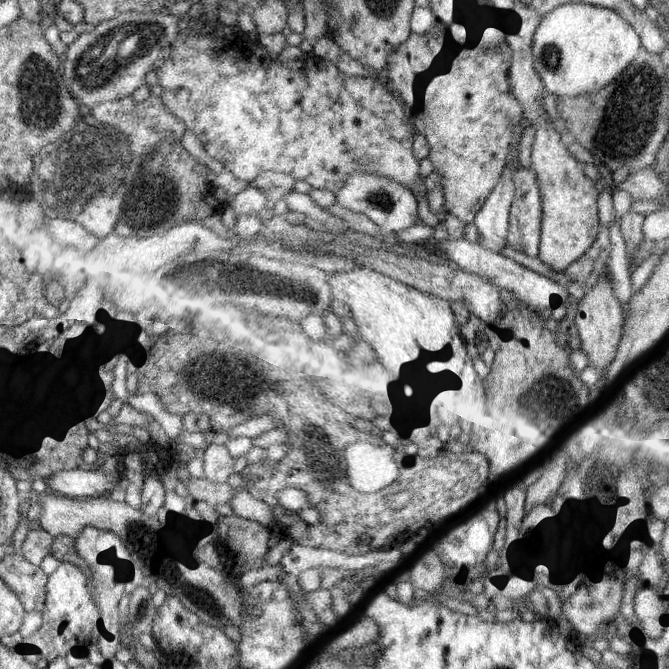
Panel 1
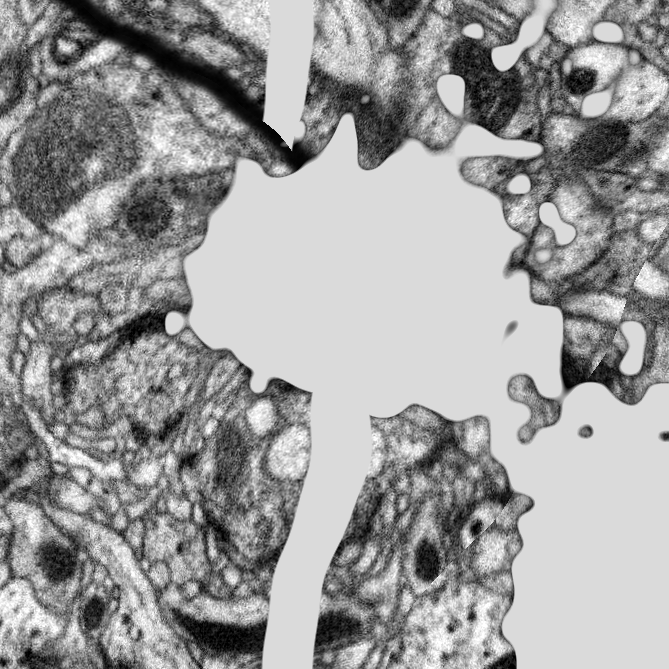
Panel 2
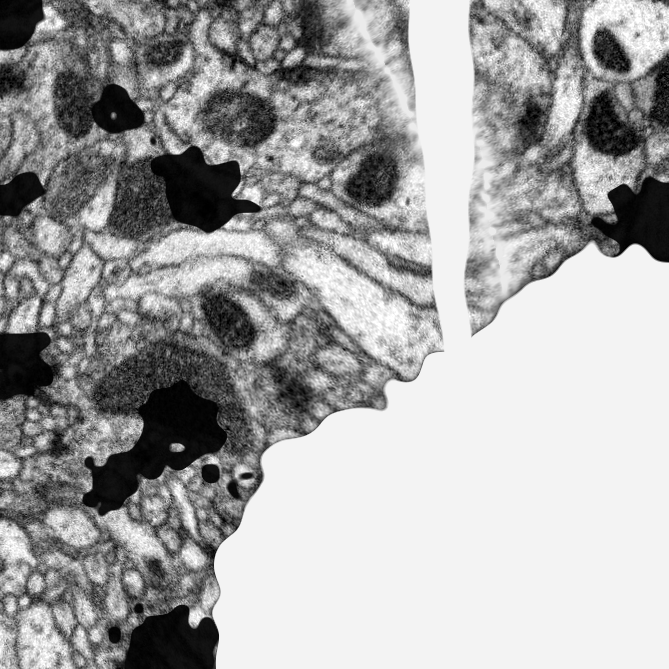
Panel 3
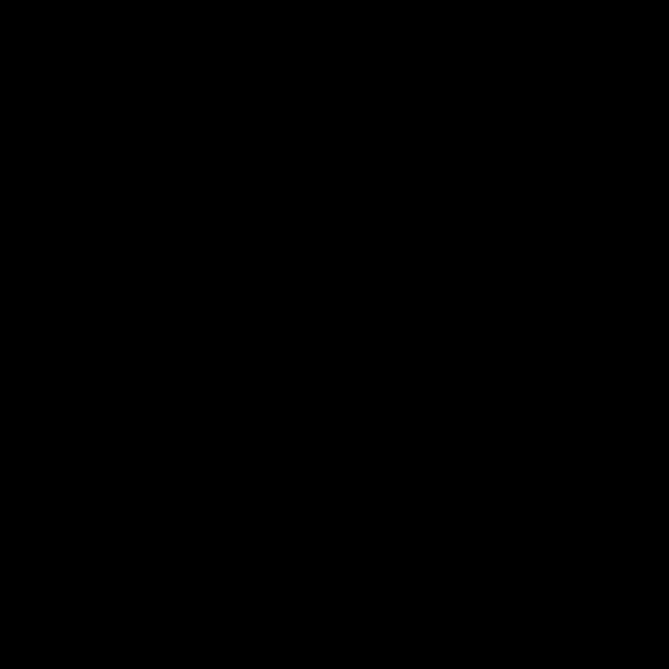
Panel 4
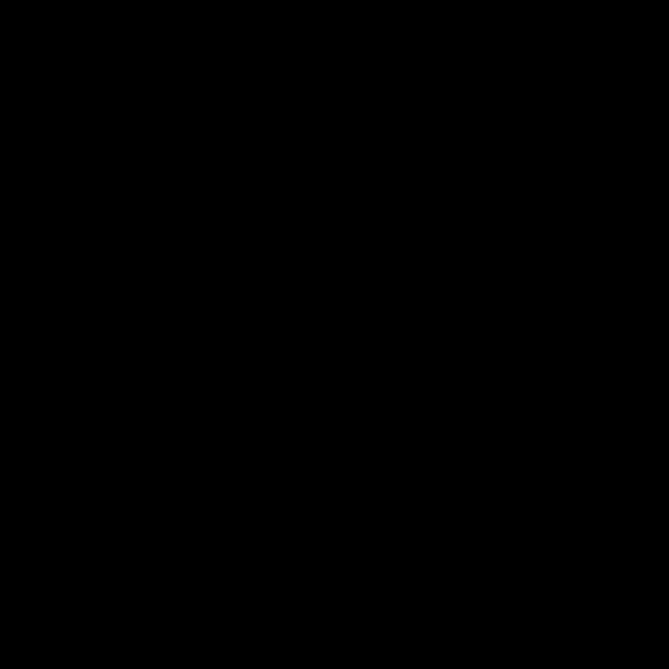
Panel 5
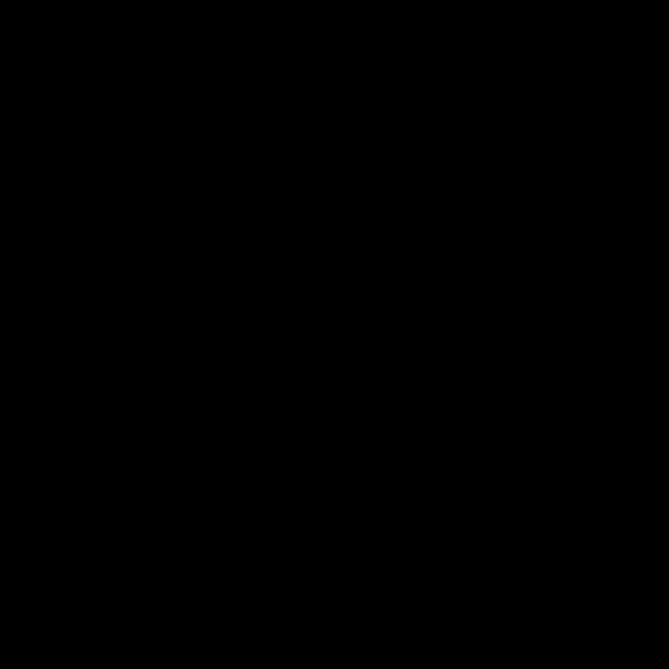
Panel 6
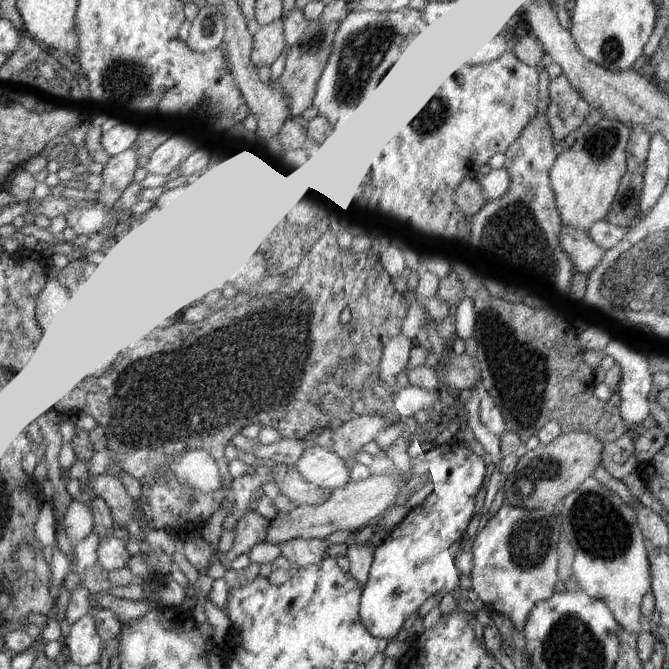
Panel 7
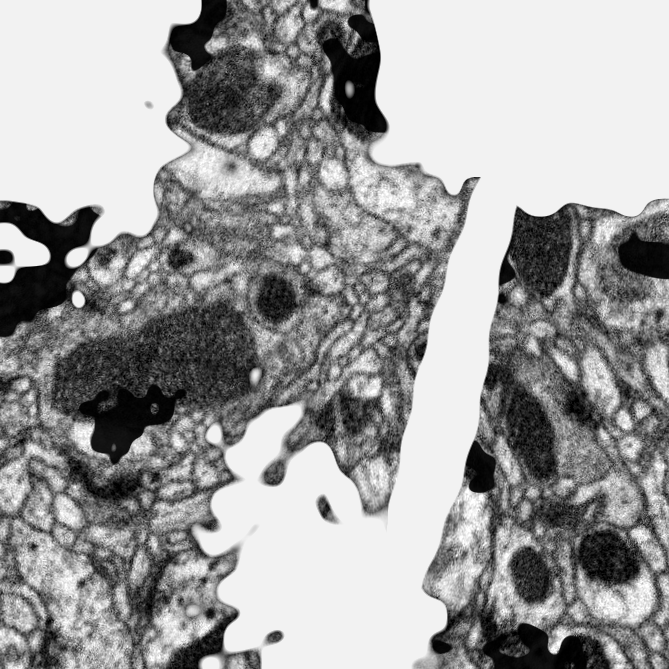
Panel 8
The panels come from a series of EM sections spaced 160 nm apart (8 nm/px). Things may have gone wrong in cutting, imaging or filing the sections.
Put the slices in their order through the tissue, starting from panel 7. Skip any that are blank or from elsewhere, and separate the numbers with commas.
7, 8, 3, 1, 2

